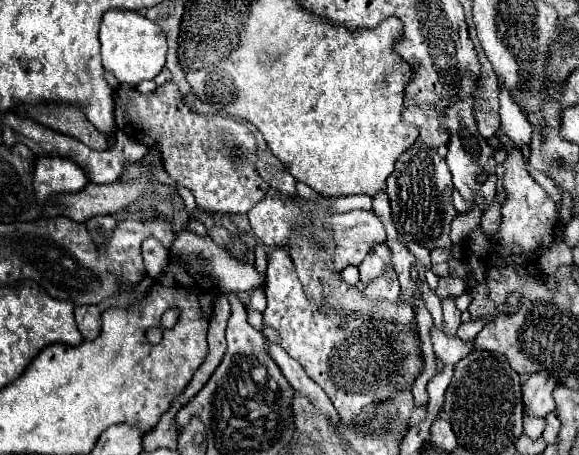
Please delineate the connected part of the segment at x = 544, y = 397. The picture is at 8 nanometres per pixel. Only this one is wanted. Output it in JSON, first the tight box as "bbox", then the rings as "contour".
{"bbox":[523,374,555,418],"contour":[[[533,374],[523,384],[523,406],[529,416],[545,418],[549,412],[555,410],[555,402],[551,392],[555,388],[555,380],[547,374]]]}

